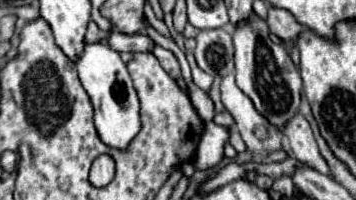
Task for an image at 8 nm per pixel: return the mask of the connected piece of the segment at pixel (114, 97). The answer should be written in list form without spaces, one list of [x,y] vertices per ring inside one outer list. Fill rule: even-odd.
[[[86,43],[84,51],[76,63],[80,81],[94,105],[94,123],[100,139],[116,149],[126,149],[134,135],[140,131],[140,103],[136,89],[132,87],[132,79],[128,75],[126,63],[120,59],[116,51],[112,51],[106,43]]]

